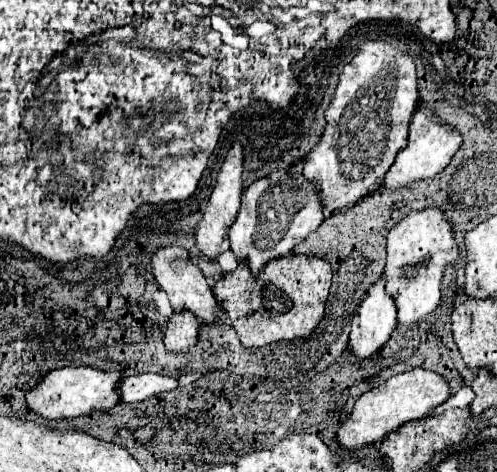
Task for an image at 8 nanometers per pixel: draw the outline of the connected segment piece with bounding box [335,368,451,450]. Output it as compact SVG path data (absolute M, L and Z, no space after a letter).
M413 368L389 378L379 388L373 388L359 396L351 416L337 428L337 444L343 450L359 450L371 442L379 442L383 436L395 432L405 422L423 420L451 396L451 388L443 376L427 368Z

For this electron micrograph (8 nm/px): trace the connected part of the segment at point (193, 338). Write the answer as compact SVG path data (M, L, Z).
M189 312L173 314L165 330L165 348L169 352L183 352L197 344L199 322Z

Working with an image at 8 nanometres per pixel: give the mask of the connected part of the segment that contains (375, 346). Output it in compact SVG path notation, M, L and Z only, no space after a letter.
M381 278L369 288L365 300L359 304L357 314L353 316L349 350L359 360L375 356L391 338L395 326L397 326L397 308L391 296L387 296Z

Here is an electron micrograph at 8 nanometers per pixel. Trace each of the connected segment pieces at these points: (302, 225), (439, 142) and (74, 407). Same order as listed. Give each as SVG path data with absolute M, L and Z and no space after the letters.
M295 168L277 170L267 178L253 182L243 192L241 210L229 228L231 250L241 262L247 262L251 274L257 276L267 262L287 256L295 244L305 240L323 222L323 218L319 192L315 192L315 186Z
M419 108L417 114L411 120L409 126L409 138L407 138L407 146L403 150L399 150L393 166L389 168L389 172L385 174L385 180L381 182L381 188L391 188L391 190L399 190L409 186L411 182L423 180L423 178L433 178L439 172L443 172L447 168L447 164L451 162L453 154L457 152L461 144L461 136L457 130L453 130L451 126L443 124L439 118L435 118L435 114L427 108Z
M79 366L79 368L59 368L45 374L27 394L27 406L41 418L47 420L63 420L63 418L79 418L87 416L95 410L109 410L119 402L115 396L115 384L119 384L119 372L101 372L95 368Z

